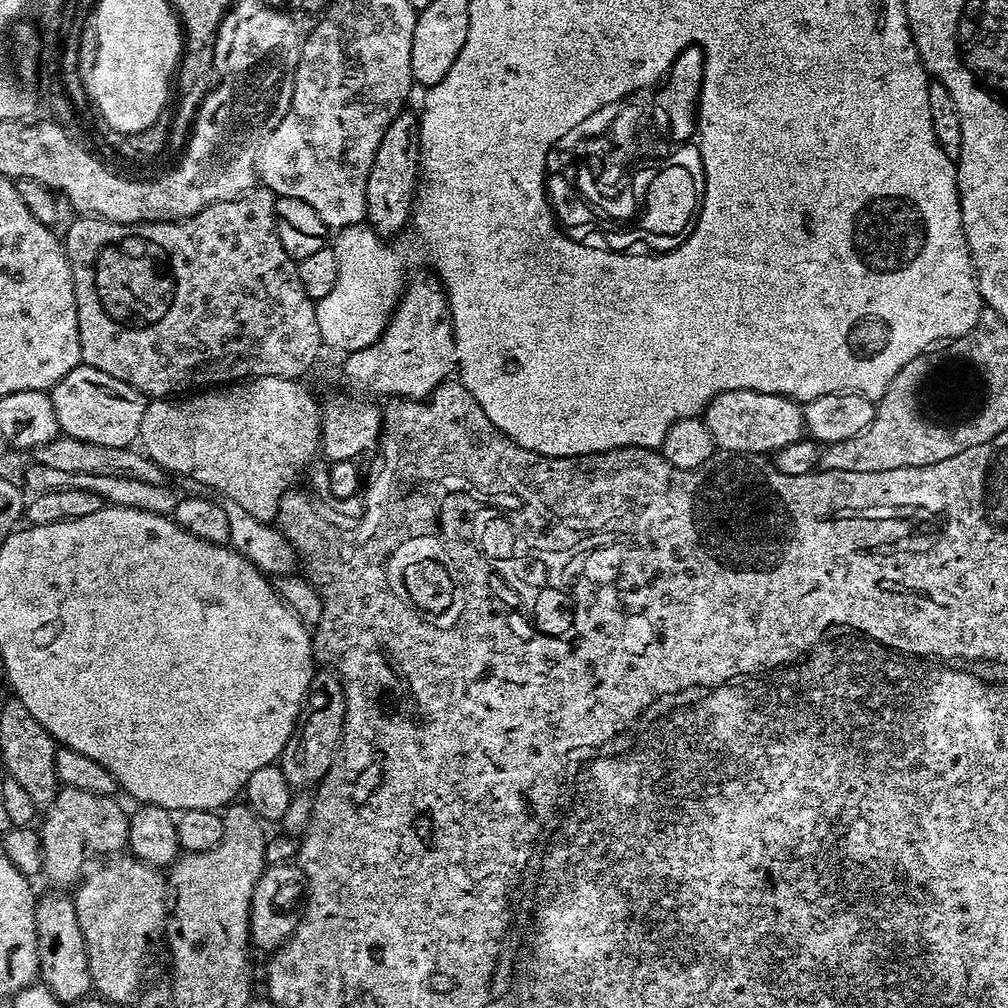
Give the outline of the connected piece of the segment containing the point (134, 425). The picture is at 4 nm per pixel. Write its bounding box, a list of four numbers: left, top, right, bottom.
[50,362,149,448]

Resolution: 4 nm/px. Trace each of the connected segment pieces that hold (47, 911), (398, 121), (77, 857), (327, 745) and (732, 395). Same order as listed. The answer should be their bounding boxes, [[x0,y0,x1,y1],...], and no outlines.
[[36,891,93,1006],[364,110,420,238],[38,787,129,885],[278,671,346,790],[702,390,806,454]]

